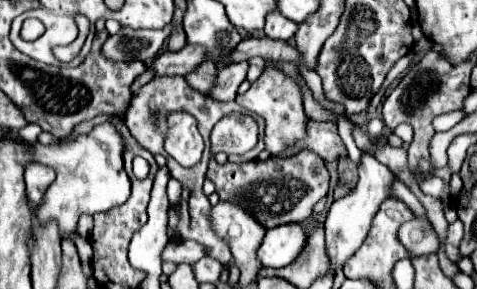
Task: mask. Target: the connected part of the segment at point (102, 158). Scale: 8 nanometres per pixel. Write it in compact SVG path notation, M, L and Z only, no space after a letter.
M110 121L98 125L96 131L78 135L70 141L58 141L50 145L36 141L28 147L34 161L46 163L56 171L56 181L46 191L46 201L42 201L42 207L38 207L38 217L42 217L42 221L56 219L62 235L76 231L76 223L82 213L110 211L112 207L126 203L130 197L130 179L124 171L122 159L124 141Z

